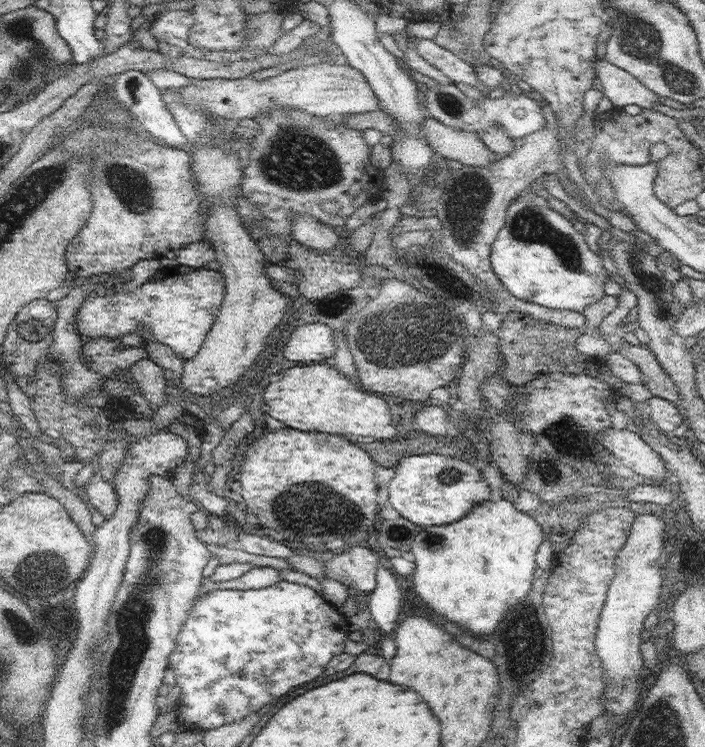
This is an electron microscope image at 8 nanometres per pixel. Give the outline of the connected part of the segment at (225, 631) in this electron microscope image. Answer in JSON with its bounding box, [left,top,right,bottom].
[168,581,350,730]

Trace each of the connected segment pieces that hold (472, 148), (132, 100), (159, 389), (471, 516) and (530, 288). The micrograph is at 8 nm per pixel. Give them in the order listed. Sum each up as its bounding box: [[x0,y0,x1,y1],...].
[[424,118,500,168],[113,70,187,149],[130,356,168,413],[407,498,544,636],[490,189,612,311]]

